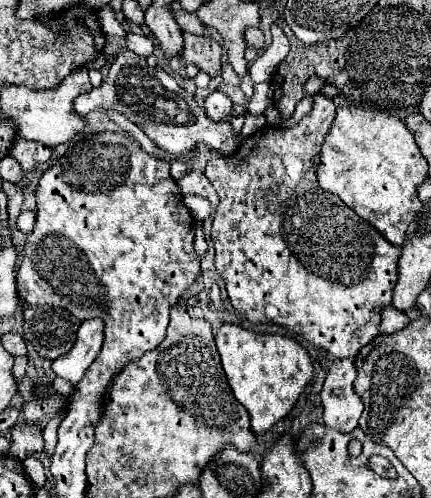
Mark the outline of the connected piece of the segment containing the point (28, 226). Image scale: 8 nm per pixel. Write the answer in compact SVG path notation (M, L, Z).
M23 210L21 216L17 218L17 228L25 234L29 234L33 230L33 224L35 224L35 212L33 210Z

